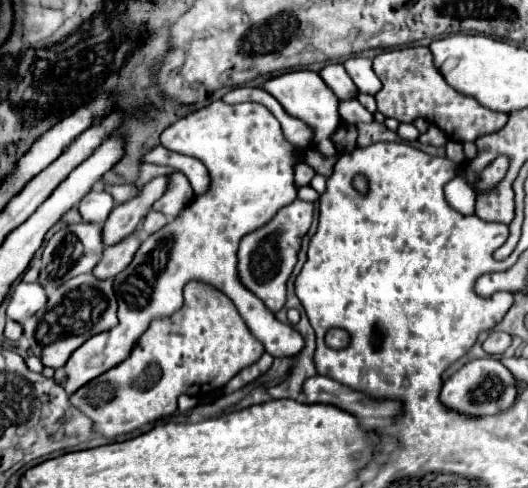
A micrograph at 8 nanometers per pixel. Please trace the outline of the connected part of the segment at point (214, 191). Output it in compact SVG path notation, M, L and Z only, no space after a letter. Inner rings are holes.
M223 100L211 102L209 106L195 110L189 116L185 116L185 118L177 120L175 124L171 124L169 128L165 128L161 134L161 144L173 152L183 152L183 154L199 158L209 170L211 184L205 194L195 196L195 200L189 206L185 206L181 210L181 214L177 214L169 224L165 224L161 230L147 236L147 240L135 252L133 262L115 276L113 288L115 288L117 302L119 302L119 326L115 326L113 330L109 330L105 334L95 334L93 338L89 338L89 342L85 342L85 346L79 346L69 356L69 362L65 362L65 366L55 370L55 378L67 394L71 394L73 390L81 388L91 378L97 378L105 370L109 370L109 368L117 366L119 362L123 362L125 358L129 358L133 346L137 344L137 340L147 330L147 326L151 324L153 318L167 318L167 316L175 314L175 310L181 308L183 286L189 280L203 280L203 282L209 282L211 286L223 290L235 302L235 306L237 306L241 318L245 320L245 324L249 326L251 334L257 336L259 342L263 342L265 350L271 352L273 356L281 356L281 358L295 356L303 348L303 336L291 324L277 320L275 314L265 306L265 302L243 286L239 272L237 272L237 250L239 250L239 242L245 234L249 234L249 232L257 230L257 226L263 226L265 222L269 222L273 212L291 204L297 198L297 186L293 180L295 162L307 162L309 166L313 166L315 173L329 176L333 170L335 158L327 160L321 154L317 154L313 148L293 150L293 146L289 146L289 142L285 142L285 138L281 138L281 126L265 106L247 104L247 102L231 106L231 104L225 104ZM271 344L279 344L279 350L273 350Z

